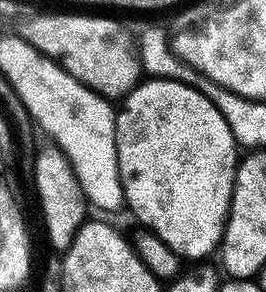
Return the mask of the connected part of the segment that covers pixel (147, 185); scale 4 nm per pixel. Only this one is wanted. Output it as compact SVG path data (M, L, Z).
M156 77L146 83L137 85L126 97L122 98L115 115L115 138L117 139L117 167L121 171L121 187L123 188L123 199L126 208L131 208L131 213L140 221L144 230L155 234L157 239L161 239L169 248L178 254L180 258L199 257L202 253L207 253L221 241L221 231L227 225L227 215L235 186L235 167L237 156L237 142L232 133L228 133L225 119L220 117L219 112L213 108L209 102L203 100L200 93L195 92L193 87L181 85L178 81L167 81L163 77Z

